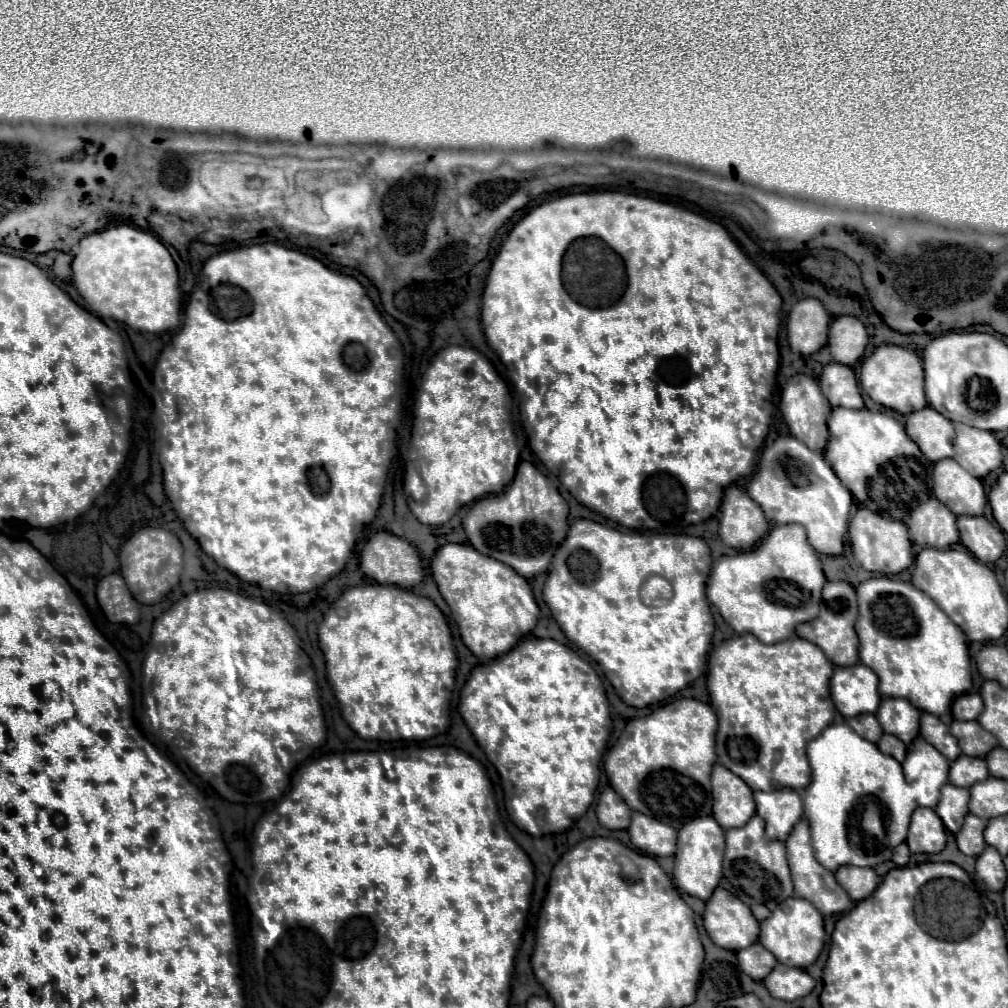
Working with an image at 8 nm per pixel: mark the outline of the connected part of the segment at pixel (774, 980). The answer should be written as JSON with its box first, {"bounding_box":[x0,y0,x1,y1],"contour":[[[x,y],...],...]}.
{"bounding_box":[763,964,815,1000],"contour":[[[777,964],[777,968],[763,980],[773,998],[779,1000],[797,1000],[813,992],[815,980],[801,968],[789,968],[785,964]]]}

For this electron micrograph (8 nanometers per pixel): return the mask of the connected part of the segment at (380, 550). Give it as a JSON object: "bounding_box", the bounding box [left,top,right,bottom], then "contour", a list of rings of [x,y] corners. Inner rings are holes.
{"bounding_box":[361,532,425,588],"contour":[[[379,532],[365,544],[361,552],[361,570],[365,572],[365,576],[377,580],[379,584],[395,584],[401,588],[419,586],[425,578],[423,562],[417,548],[407,540],[397,538],[395,534],[389,534],[389,532]]]}

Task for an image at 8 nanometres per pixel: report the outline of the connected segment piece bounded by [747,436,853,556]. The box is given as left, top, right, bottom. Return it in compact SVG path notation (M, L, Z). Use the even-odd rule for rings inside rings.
M791 436L777 438L773 446L765 448L759 460L759 468L747 486L747 494L761 506L767 520L775 524L801 524L809 534L809 544L829 556L843 554L843 538L847 534L849 510L853 504L851 492L837 480L835 472L829 468L827 460L819 452L811 452L803 444L789 444L799 442ZM783 460L795 460L805 468L805 474L799 480L791 480L783 470Z

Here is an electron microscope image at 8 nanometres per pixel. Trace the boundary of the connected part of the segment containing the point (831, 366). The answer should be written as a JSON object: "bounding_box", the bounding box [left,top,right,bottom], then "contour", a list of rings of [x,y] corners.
{"bounding_box":[819,362,863,408],"contour":[[[829,362],[823,368],[819,384],[821,384],[821,390],[831,406],[863,408],[863,398],[861,398],[855,374],[849,366]]]}

